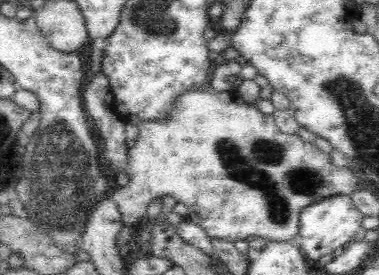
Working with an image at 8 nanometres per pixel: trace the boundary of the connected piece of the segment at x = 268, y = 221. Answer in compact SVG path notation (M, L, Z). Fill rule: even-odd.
M207 84L201 89L194 89L187 93L182 93L172 105L172 112L167 117L155 121L144 121L138 125L138 137L136 144L128 152L127 175L130 179L128 185L119 186L112 189L110 197L118 205L124 225L141 224L145 220L147 208L152 201L160 200L166 195L175 197L178 203L183 203L189 210L187 219L200 226L209 237L217 237L226 241L244 240L246 237L254 236L264 238L269 241L290 241L296 237L298 227L300 227L300 213L308 208L313 202L321 201L324 197L330 197L334 194L345 193L349 195L358 187L358 178L352 174L349 168L337 168L332 164L331 157L321 153L318 147L312 143L306 143L299 136L285 135L274 124L271 115L264 115L258 110L257 105L246 104L238 93L229 93L229 91L215 91Z

